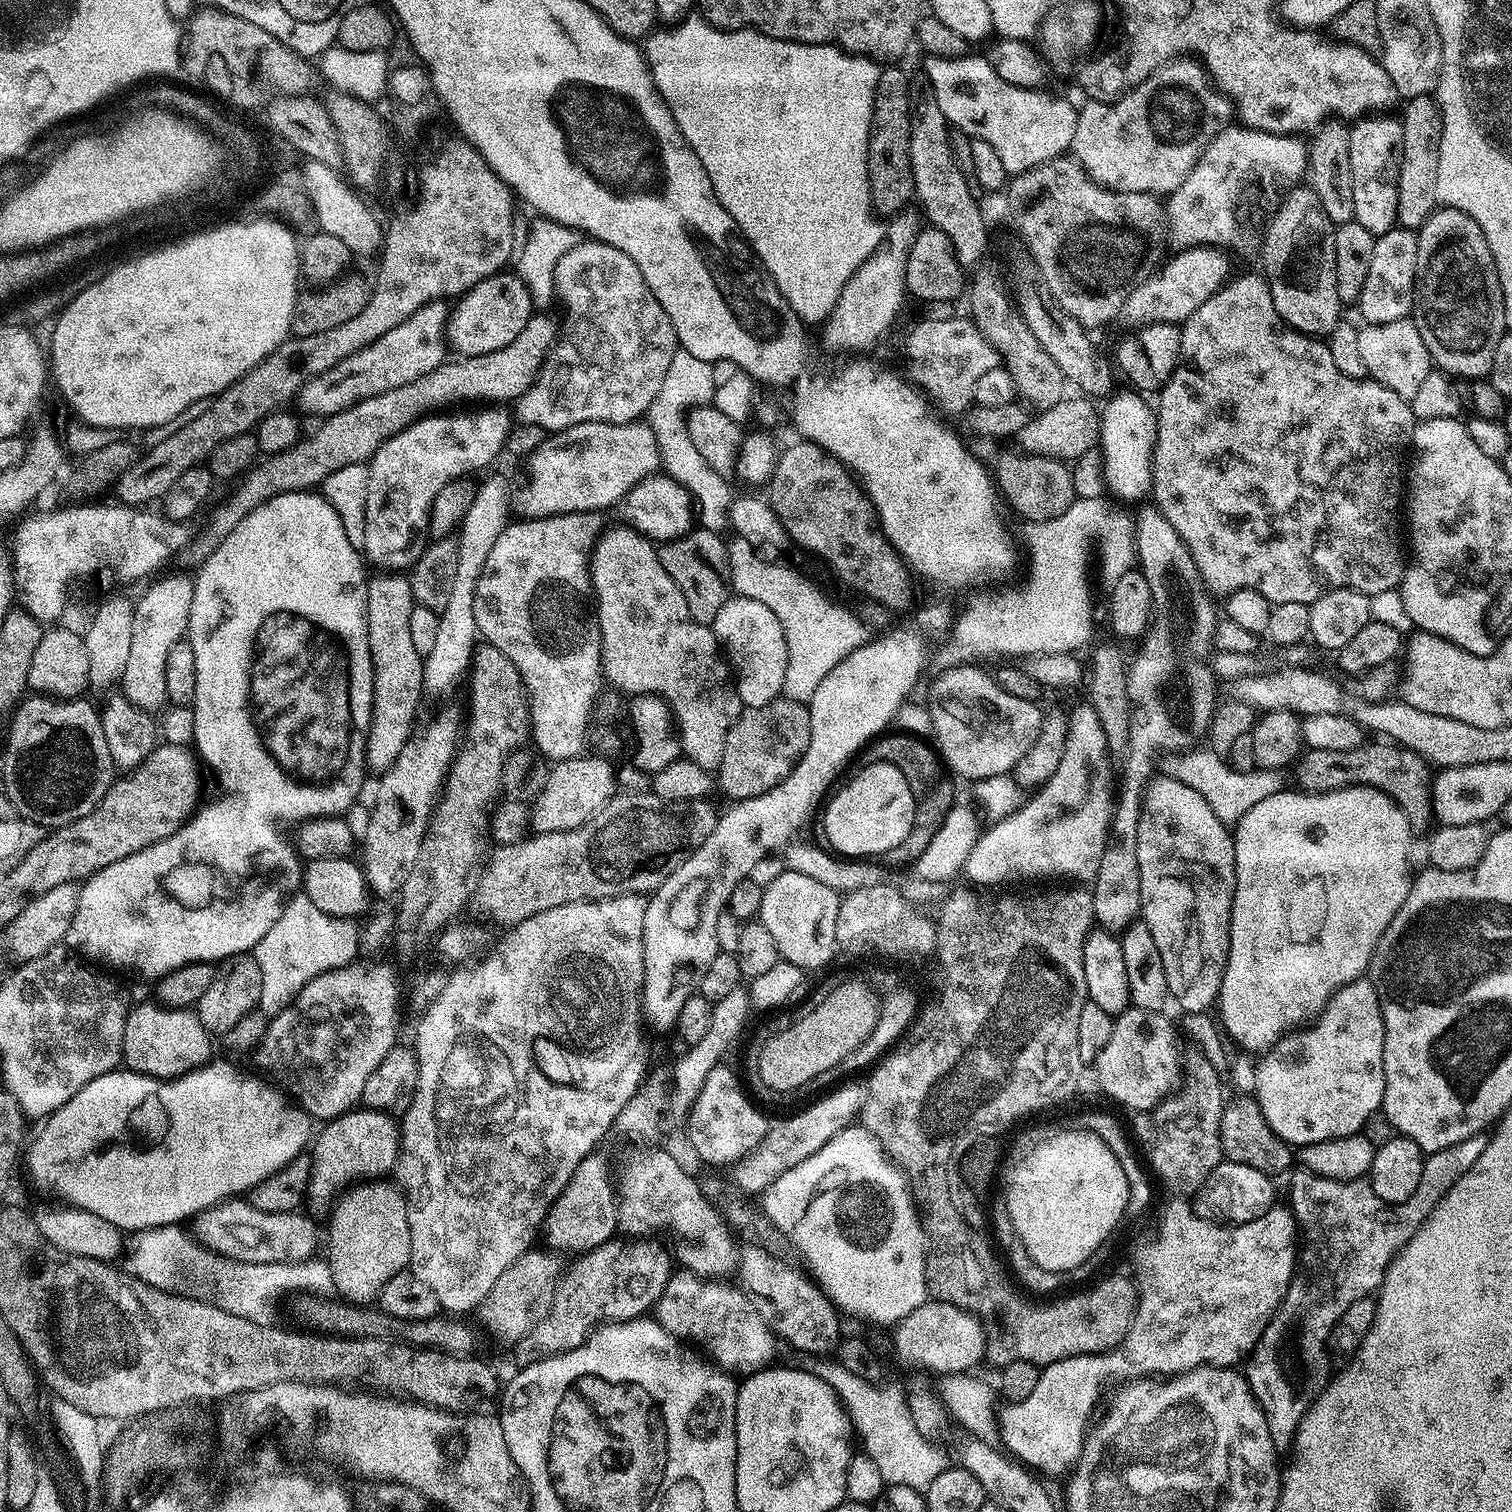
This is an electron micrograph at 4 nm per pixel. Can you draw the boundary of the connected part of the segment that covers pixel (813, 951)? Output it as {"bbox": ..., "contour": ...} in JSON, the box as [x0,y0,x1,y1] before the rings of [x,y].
{"bbox":[759,870,842,970],"contour":[[[781,870],[772,881],[764,884],[759,923],[770,930],[778,945],[781,960],[789,960],[794,966],[811,970],[828,964],[837,955],[835,927],[842,896],[830,886],[822,886],[815,878]]]}

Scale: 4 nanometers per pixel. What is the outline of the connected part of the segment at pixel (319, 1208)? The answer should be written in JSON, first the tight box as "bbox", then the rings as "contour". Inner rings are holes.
{"bbox":[306,1110,400,1213],"contour":[[[353,1110],[327,1121],[321,1127],[324,1128],[321,1132],[319,1129],[310,1148],[312,1173],[308,1179],[306,1197],[309,1213],[327,1213],[337,1197],[349,1186],[383,1177],[380,1176],[383,1172],[391,1173],[395,1169],[400,1153],[400,1125],[390,1117],[388,1112]]]}

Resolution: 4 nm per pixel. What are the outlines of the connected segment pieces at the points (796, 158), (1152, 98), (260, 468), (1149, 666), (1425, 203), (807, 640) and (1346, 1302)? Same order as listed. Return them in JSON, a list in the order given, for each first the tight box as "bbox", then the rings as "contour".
[{"bbox":[646,14,886,325],"contour":[[[696,14],[681,24],[660,31],[664,32],[653,31],[646,40],[648,69],[652,71],[656,89],[674,114],[674,122],[678,122],[686,142],[694,154],[698,154],[702,166],[706,166],[706,174],[710,174],[718,202],[722,202],[734,218],[740,235],[747,240],[757,261],[772,277],[786,302],[790,302],[794,314],[798,314],[805,325],[823,325],[831,316],[838,302],[838,294],[842,294],[846,282],[850,282],[853,274],[875,254],[886,235],[885,225],[879,224],[881,221],[872,207],[872,187],[868,181],[868,133],[872,131],[872,111],[881,65],[867,56],[853,56],[834,44],[795,44],[789,40],[770,38],[754,28],[721,30]]]},{"bbox":[1070,58,1234,198],"contour":[[[1177,58],[1169,60],[1166,64],[1161,64],[1160,68],[1150,74],[1150,78],[1146,78],[1137,88],[1127,92],[1125,96],[1121,96],[1118,100],[1113,100],[1110,104],[1103,104],[1097,100],[1088,100],[1085,108],[1081,107],[1076,114],[1076,125],[1074,126],[1074,138],[1070,149],[1071,155],[1083,166],[1086,174],[1095,184],[1100,184],[1103,188],[1109,188],[1115,192],[1149,192],[1150,195],[1157,198],[1167,197],[1178,186],[1182,186],[1182,182],[1186,182],[1186,174],[1190,174],[1192,167],[1198,162],[1198,158],[1204,153],[1206,145],[1213,140],[1223,128],[1229,127],[1230,121],[1234,116],[1234,105],[1223,92],[1217,90],[1210,83],[1210,77],[1203,67],[1195,59]]]},{"bbox":[182,314,557,566],"contour":[[[533,314],[526,322],[526,326],[522,326],[522,334],[518,334],[518,338],[514,338],[514,342],[510,342],[510,346],[502,346],[502,350],[490,350],[490,354],[452,358],[456,360],[449,359],[447,362],[439,364],[434,370],[430,370],[430,374],[426,374],[406,386],[386,390],[386,394],[366,398],[338,414],[321,419],[317,423],[320,425],[309,436],[307,433],[297,442],[295,448],[282,450],[273,456],[264,456],[259,463],[253,466],[233,487],[237,488],[213,510],[208,525],[197,536],[195,533],[194,539],[183,549],[182,556],[185,556],[193,566],[203,564],[206,558],[210,558],[210,554],[214,554],[214,550],[218,550],[218,546],[222,546],[222,542],[228,537],[230,530],[234,530],[234,526],[238,526],[238,522],[242,522],[242,518],[246,518],[246,514],[250,514],[250,510],[262,506],[262,502],[266,502],[278,494],[319,489],[326,482],[326,478],[330,478],[330,474],[335,474],[336,471],[342,470],[346,466],[368,464],[372,455],[388,439],[399,432],[405,432],[415,420],[423,420],[429,414],[451,409],[448,408],[451,404],[476,404],[479,400],[488,400],[484,402],[492,406],[504,406],[507,405],[507,400],[509,402],[519,400],[520,395],[536,381],[537,374],[544,367],[544,359],[547,358],[549,350],[552,349],[552,345],[556,343],[557,339],[557,321],[552,321],[548,314]]]},{"bbox":[1090,506,1218,934],"contour":[[[1149,506],[1140,512],[1140,517],[1137,515],[1134,520],[1136,526],[1136,549],[1138,555],[1138,568],[1139,571],[1144,573],[1146,582],[1150,582],[1150,590],[1152,591],[1152,606],[1154,615],[1152,617],[1151,625],[1143,637],[1144,649],[1140,654],[1133,658],[1131,657],[1130,663],[1127,665],[1128,669],[1128,693],[1130,694],[1130,702],[1132,703],[1132,717],[1130,718],[1130,742],[1128,743],[1128,755],[1123,759],[1124,766],[1124,785],[1119,785],[1118,797],[1115,801],[1112,810],[1112,822],[1108,834],[1108,845],[1104,848],[1102,854],[1102,862],[1098,866],[1098,874],[1096,875],[1094,883],[1091,885],[1090,891],[1094,898],[1094,914],[1096,915],[1095,923],[1101,929],[1107,930],[1113,934],[1123,933],[1125,929],[1131,927],[1132,924],[1137,923],[1138,917],[1141,915],[1140,907],[1140,874],[1138,864],[1138,824],[1139,816],[1141,814],[1141,801],[1144,798],[1145,789],[1148,787],[1150,781],[1153,779],[1154,772],[1152,772],[1152,755],[1160,751],[1162,748],[1178,748],[1174,750],[1188,750],[1193,747],[1197,742],[1205,739],[1208,727],[1212,721],[1212,716],[1216,713],[1218,707],[1218,699],[1216,700],[1216,685],[1218,680],[1213,675],[1209,668],[1209,661],[1206,657],[1213,651],[1214,645],[1212,639],[1214,638],[1214,630],[1216,629],[1216,622],[1218,619],[1218,608],[1212,605],[1213,597],[1210,595],[1207,588],[1204,586],[1204,579],[1198,574],[1198,566],[1194,566],[1194,558],[1190,558],[1190,550],[1186,546],[1186,542],[1182,542],[1182,538],[1178,538],[1178,530],[1174,530],[1174,526],[1170,526],[1170,522],[1160,513],[1159,508]]]},{"bbox":[1398,95,1444,230],"contour":[[[1431,95],[1409,99],[1404,105],[1404,157],[1400,160],[1398,180],[1398,224],[1401,228],[1418,230],[1436,211],[1438,205],[1438,158],[1442,142],[1444,117],[1440,105]]]},{"bbox":[728,538,870,704],"contour":[[[736,538],[728,544],[728,561],[732,571],[731,591],[738,596],[754,598],[770,606],[778,614],[786,634],[788,665],[783,695],[799,704],[808,704],[814,690],[854,650],[868,643],[870,633],[864,629],[865,621],[848,608],[835,604],[820,588],[815,588],[806,577],[784,564],[763,560],[753,541]]]},{"bbox":[1246,1134,1489,1438],"contour":[[[1481,1134],[1466,1138],[1466,1142],[1458,1142],[1454,1146],[1446,1146],[1446,1150],[1429,1152],[1424,1157],[1424,1169],[1422,1170],[1422,1182],[1418,1182],[1418,1190],[1406,1198],[1401,1204],[1387,1204],[1374,1194],[1371,1183],[1363,1180],[1331,1180],[1315,1176],[1313,1172],[1296,1170],[1291,1173],[1292,1181],[1288,1184],[1288,1196],[1292,1215],[1295,1216],[1302,1240],[1308,1245],[1301,1247],[1298,1252],[1298,1271],[1293,1275],[1288,1284],[1283,1302],[1279,1310],[1272,1315],[1272,1320],[1262,1330],[1262,1338],[1250,1353],[1247,1361],[1246,1375],[1248,1385],[1254,1394],[1254,1398],[1260,1404],[1264,1412],[1266,1422],[1270,1426],[1273,1437],[1291,1438],[1296,1435],[1296,1427],[1300,1425],[1301,1418],[1306,1414],[1316,1396],[1324,1389],[1330,1379],[1328,1372],[1328,1360],[1330,1361],[1330,1349],[1328,1338],[1333,1326],[1346,1314],[1346,1306],[1350,1306],[1355,1300],[1361,1300],[1372,1296],[1384,1281],[1384,1271],[1388,1264],[1396,1257],[1397,1252],[1410,1242],[1410,1238],[1424,1225],[1438,1202],[1478,1162],[1482,1150],[1486,1150],[1489,1137]]]}]

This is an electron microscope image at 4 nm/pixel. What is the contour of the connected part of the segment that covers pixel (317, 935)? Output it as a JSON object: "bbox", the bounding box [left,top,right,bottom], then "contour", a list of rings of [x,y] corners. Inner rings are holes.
{"bbox":[254,895,360,1014],"contour":[[[306,895],[291,897],[285,903],[278,922],[266,930],[266,938],[254,945],[254,959],[259,962],[262,974],[259,1011],[269,1014],[281,1012],[314,978],[353,963],[360,948],[360,932],[352,924],[355,923],[351,919],[323,912]]]}

